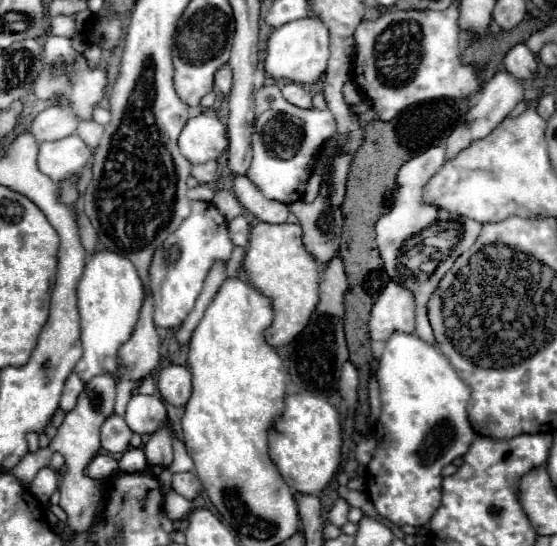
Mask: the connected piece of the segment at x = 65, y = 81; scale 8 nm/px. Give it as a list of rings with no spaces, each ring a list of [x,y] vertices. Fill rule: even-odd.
[[[50,35],[44,43],[44,55],[42,55],[42,71],[38,75],[38,79],[32,83],[34,95],[38,99],[52,99],[52,97],[60,97],[66,99],[68,103],[72,103],[74,113],[88,121],[92,119],[92,111],[98,105],[98,101],[104,97],[104,89],[106,89],[106,71],[98,69],[98,67],[88,67],[88,61],[76,53],[72,49],[72,41],[66,37],[54,37]]]

